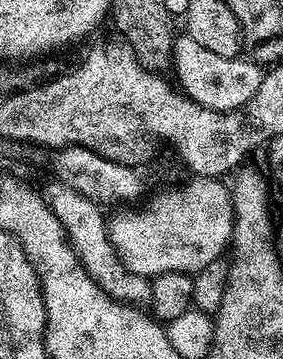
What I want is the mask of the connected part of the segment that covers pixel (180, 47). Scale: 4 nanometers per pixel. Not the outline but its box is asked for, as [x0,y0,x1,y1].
[172,34,264,111]

